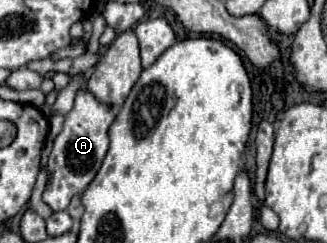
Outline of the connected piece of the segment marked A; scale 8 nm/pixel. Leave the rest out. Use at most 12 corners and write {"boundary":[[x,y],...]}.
{"boundary":[[79,90],[49,156],[43,202],[65,210],[95,178],[111,106]]}

